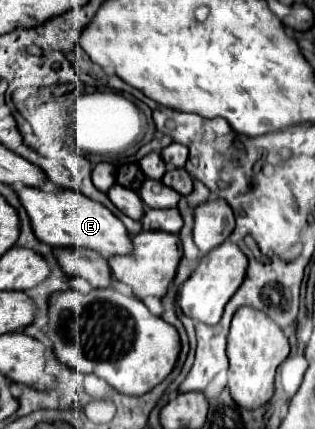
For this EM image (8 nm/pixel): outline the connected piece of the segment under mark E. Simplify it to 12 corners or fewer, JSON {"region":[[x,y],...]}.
{"region":[[70,188],[16,194],[34,236],[102,256],[132,250],[106,206]]}

